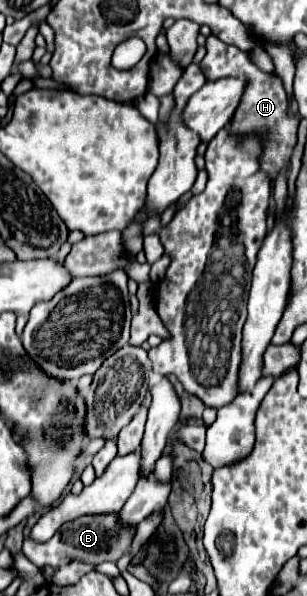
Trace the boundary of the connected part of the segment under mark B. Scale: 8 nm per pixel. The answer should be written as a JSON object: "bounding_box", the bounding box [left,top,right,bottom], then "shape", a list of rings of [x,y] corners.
{"bounding_box":[22,512,136,568],"shape":[[[114,512],[114,514],[84,514],[76,520],[62,524],[62,528],[54,534],[54,538],[42,546],[34,546],[34,542],[30,542],[26,538],[22,552],[38,568],[44,568],[44,566],[60,568],[60,566],[70,564],[72,560],[80,560],[80,562],[98,566],[102,562],[118,562],[130,550],[134,536],[136,536],[136,526],[128,526],[128,524],[124,526],[120,522],[118,512]]]}

